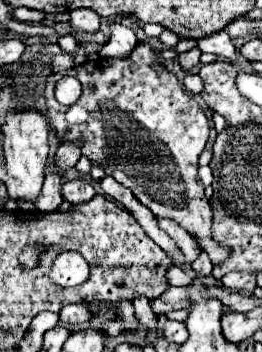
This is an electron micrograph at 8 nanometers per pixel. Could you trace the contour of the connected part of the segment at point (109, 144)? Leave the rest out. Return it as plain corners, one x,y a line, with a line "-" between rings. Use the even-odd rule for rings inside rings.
141,41
131,51
131,55
123,59
99,57
95,61
85,61
83,65
71,67
67,71
51,73
45,81
45,93
43,93
47,101
49,125
55,131
55,137
59,139
59,143
81,141
81,155
85,155
91,161
91,165
101,165
105,175
117,179
127,189
133,189
133,195
145,207
149,207
153,215
169,217
177,221
187,233
191,233
191,237
197,237
199,247
209,255
211,263
219,265
229,257
229,245
221,245
211,239
213,213
203,193
205,187
197,177
197,159
209,139
209,121
201,105
195,101
193,95
185,91
179,79
165,67
153,69
155,63
163,63
161,57
147,43
-
67,75
75,77
83,87
79,101
69,107
57,103
53,97
55,81

